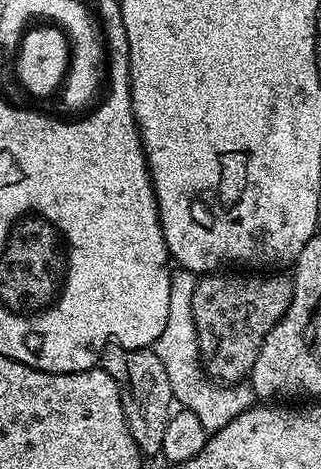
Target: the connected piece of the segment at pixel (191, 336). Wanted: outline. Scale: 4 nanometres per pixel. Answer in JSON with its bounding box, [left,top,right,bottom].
[155,270,254,433]

